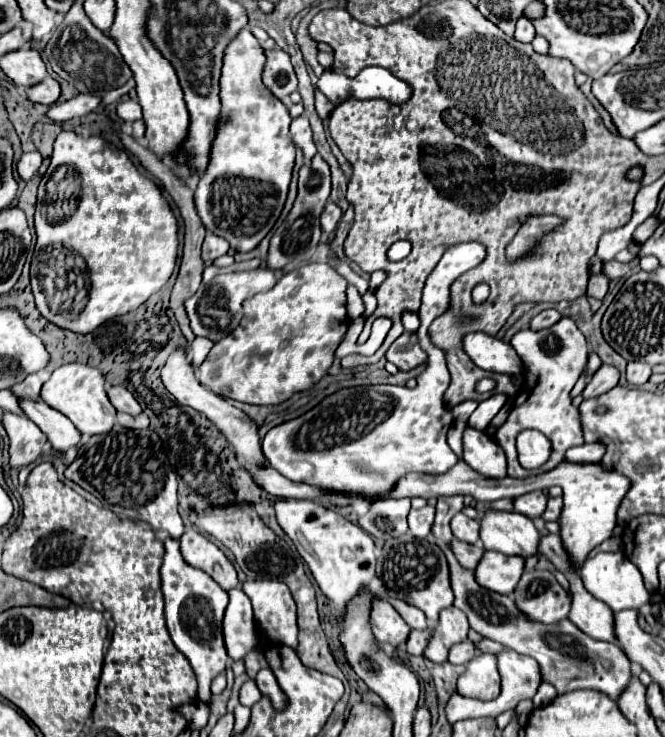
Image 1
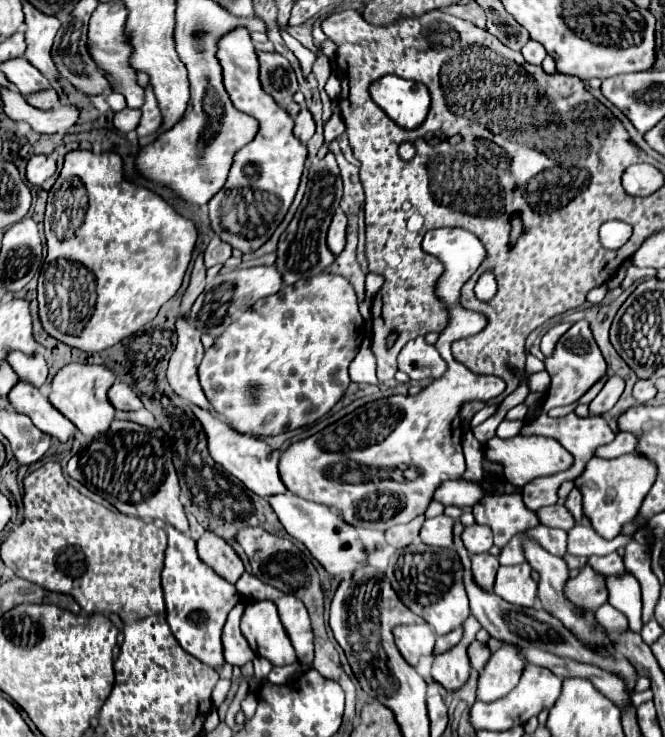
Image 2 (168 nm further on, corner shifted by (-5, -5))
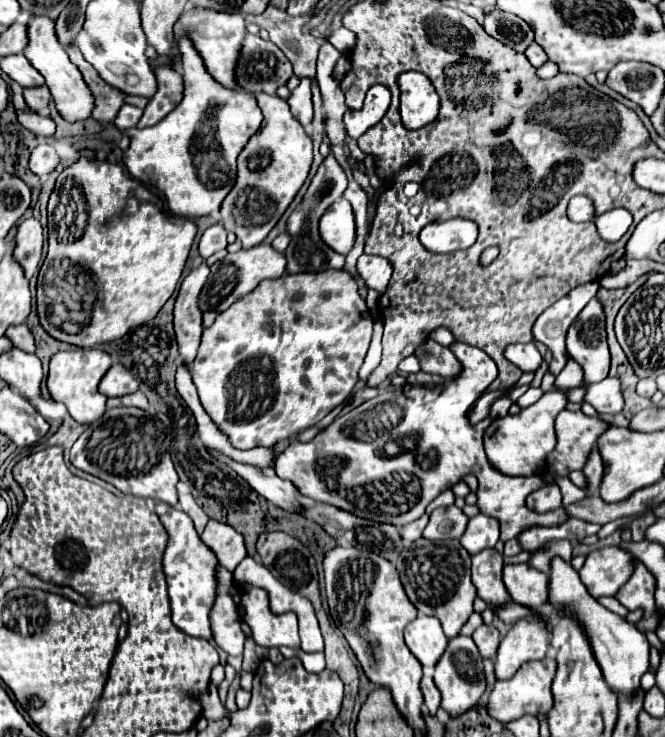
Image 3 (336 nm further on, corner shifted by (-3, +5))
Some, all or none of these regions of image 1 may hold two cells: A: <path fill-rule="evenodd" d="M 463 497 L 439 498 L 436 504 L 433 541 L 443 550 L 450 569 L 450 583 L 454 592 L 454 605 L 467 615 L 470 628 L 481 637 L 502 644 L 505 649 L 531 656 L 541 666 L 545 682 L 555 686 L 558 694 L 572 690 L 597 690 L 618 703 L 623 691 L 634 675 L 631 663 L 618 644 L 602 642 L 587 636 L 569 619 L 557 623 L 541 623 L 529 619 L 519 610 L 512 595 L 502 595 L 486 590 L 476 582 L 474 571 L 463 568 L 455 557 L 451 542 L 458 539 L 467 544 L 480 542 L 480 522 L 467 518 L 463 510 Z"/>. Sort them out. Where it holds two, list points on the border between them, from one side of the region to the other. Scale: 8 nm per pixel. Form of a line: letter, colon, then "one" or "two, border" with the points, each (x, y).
A: two, border (460, 513), (457, 513), (449, 523), (454, 538)

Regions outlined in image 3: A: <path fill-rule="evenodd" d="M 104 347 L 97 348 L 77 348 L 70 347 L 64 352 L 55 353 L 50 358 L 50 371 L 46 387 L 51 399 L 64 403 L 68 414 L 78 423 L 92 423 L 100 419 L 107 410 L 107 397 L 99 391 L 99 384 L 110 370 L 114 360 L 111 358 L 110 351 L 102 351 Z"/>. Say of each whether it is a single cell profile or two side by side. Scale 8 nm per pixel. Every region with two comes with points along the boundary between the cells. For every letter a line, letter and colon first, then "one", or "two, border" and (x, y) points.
A: one

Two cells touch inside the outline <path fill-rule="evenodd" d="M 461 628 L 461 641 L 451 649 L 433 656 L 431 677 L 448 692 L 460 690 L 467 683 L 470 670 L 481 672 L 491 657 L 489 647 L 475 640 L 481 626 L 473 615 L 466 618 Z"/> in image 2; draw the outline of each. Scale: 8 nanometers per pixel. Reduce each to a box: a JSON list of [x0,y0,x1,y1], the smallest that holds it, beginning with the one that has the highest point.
[[431,615,481,692],[467,640,491,672]]

